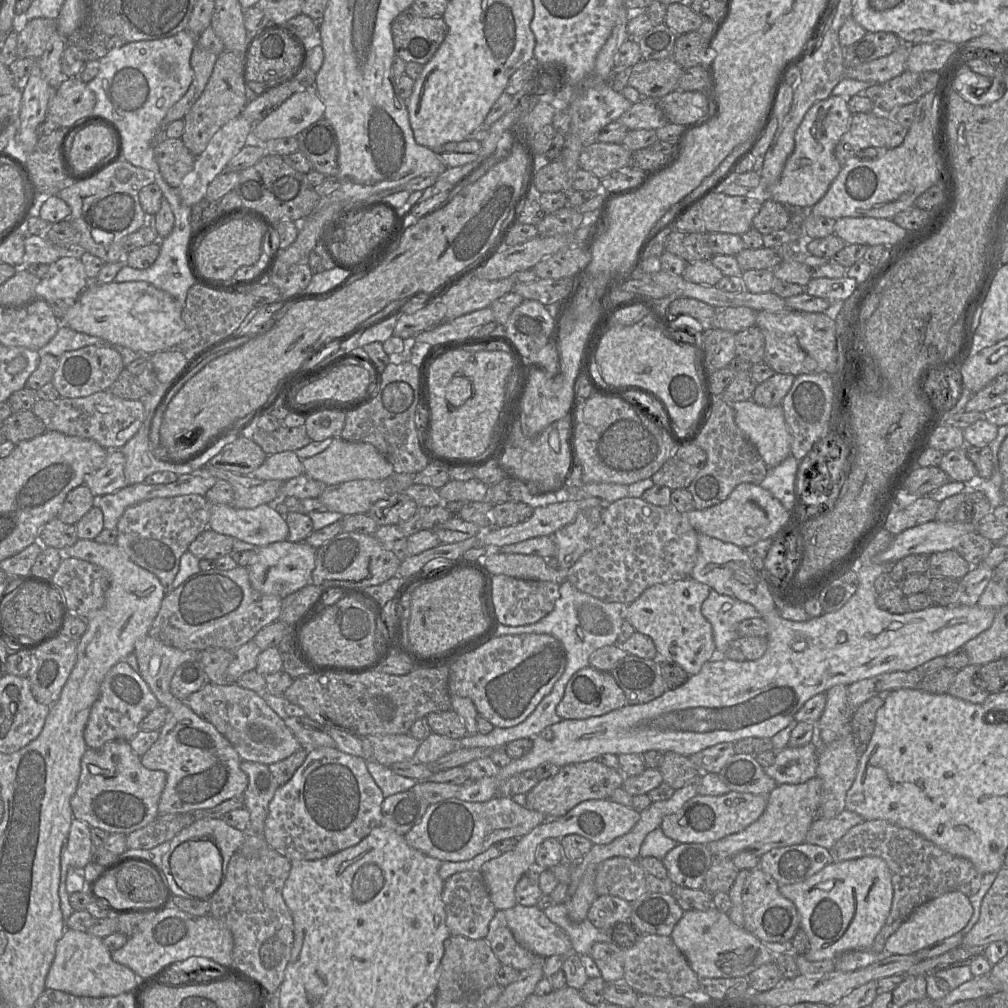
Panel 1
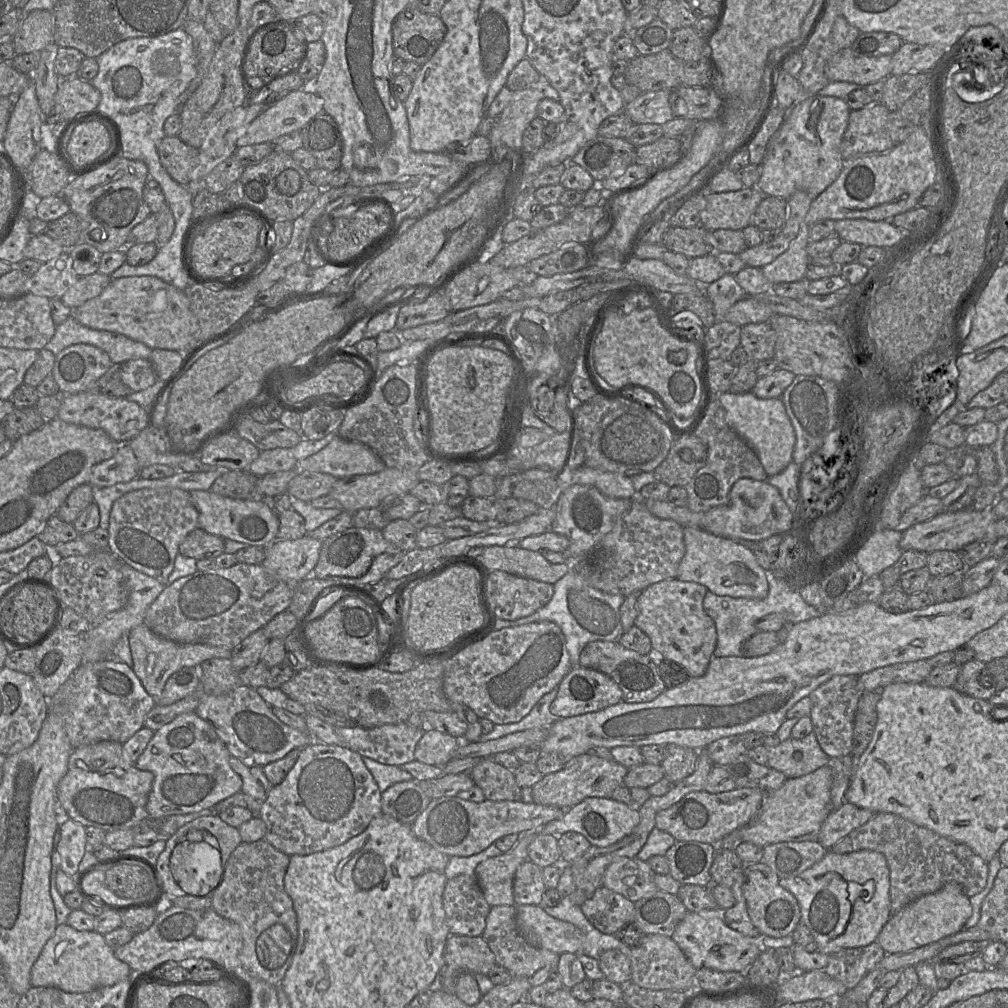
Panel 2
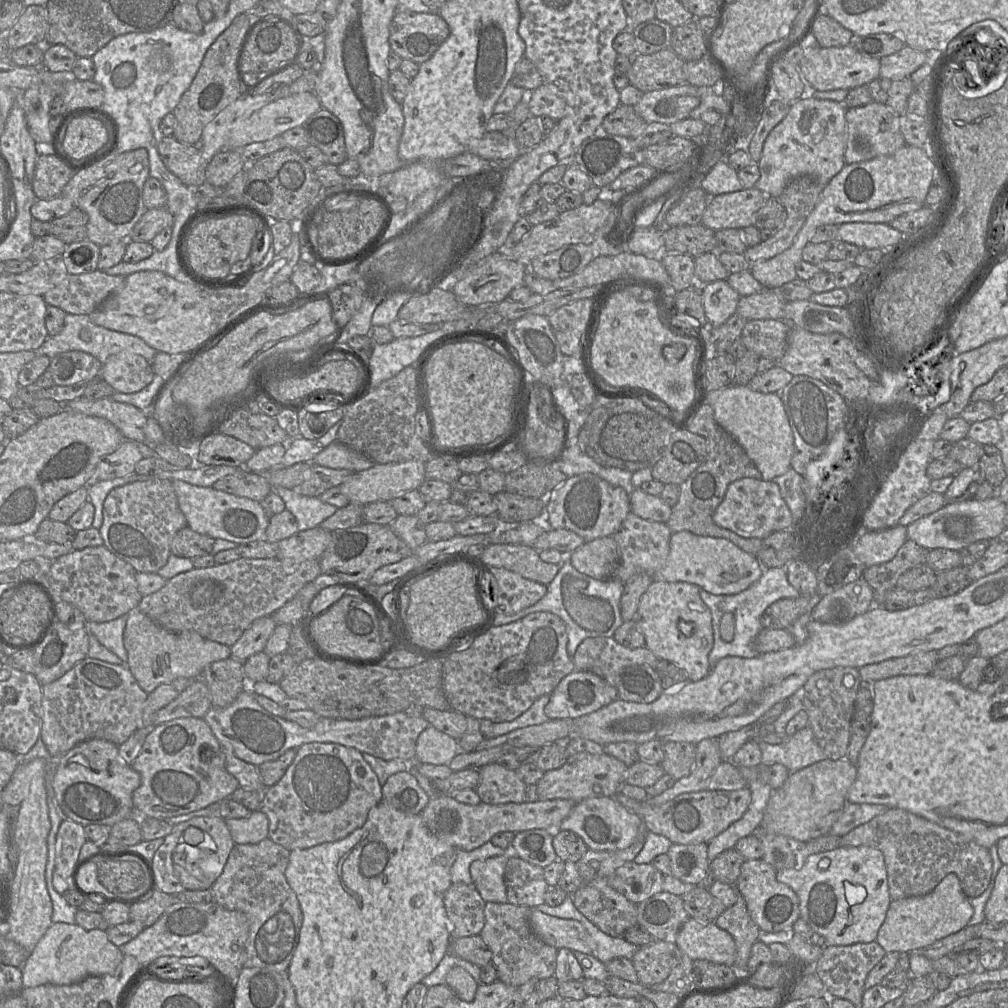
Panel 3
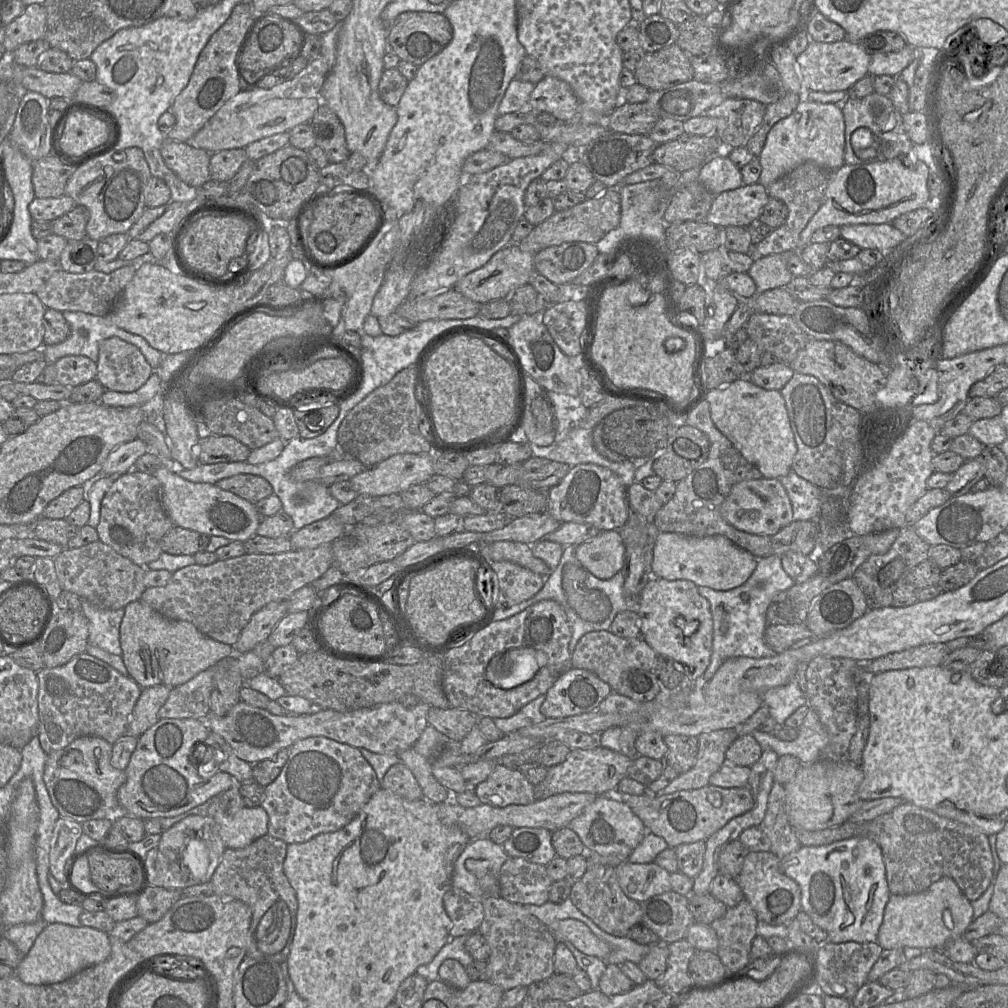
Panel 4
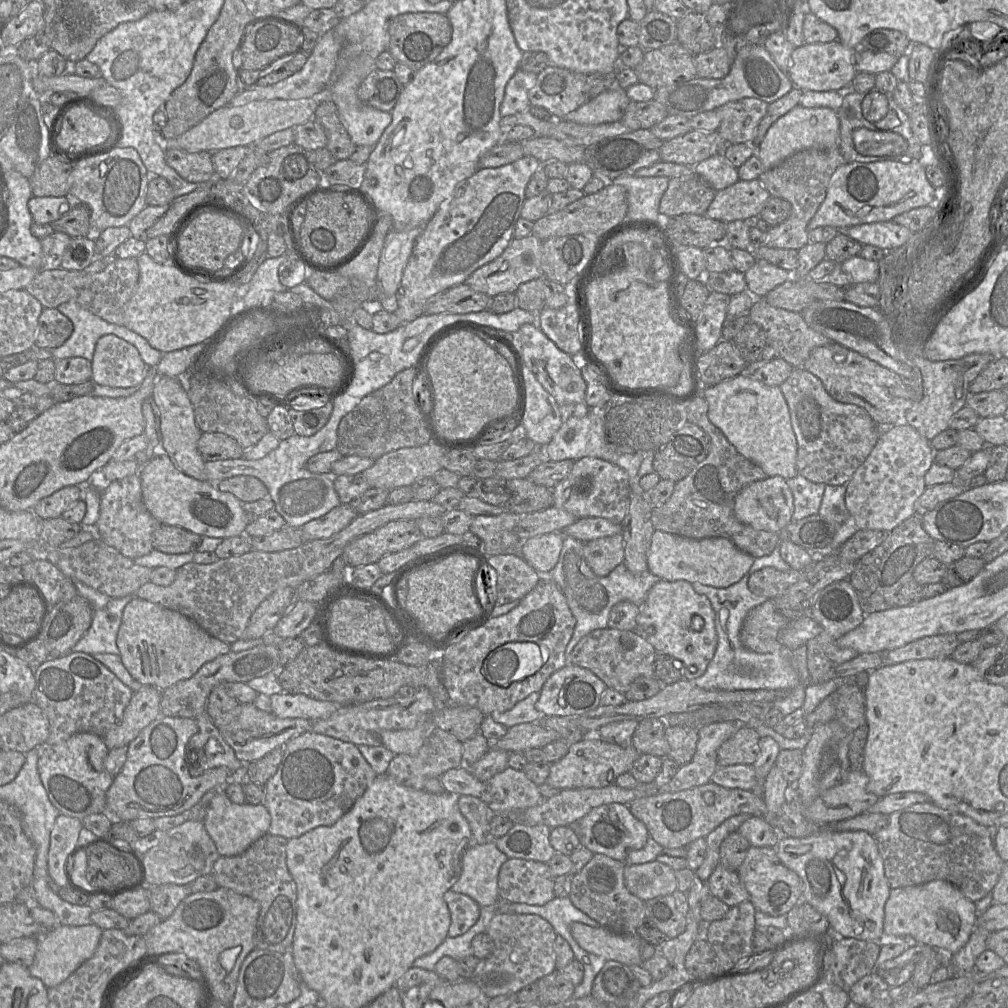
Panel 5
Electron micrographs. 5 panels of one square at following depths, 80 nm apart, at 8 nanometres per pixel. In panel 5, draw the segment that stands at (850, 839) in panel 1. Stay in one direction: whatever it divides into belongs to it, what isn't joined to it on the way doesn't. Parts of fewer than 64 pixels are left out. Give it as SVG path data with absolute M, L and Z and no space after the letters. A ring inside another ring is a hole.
M931 801L913 804L888 816L888 824L873 836L891 889L921 885L933 880L946 880L958 887L972 902L979 901L992 892L1000 878L1004 861L996 851L988 827L966 815L940 808Z

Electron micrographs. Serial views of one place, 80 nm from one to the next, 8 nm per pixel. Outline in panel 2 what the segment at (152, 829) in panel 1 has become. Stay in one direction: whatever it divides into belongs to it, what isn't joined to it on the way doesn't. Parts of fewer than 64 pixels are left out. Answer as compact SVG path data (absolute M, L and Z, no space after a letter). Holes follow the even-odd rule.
M213 809L199 812L170 815L161 818L146 817L132 828L134 846L146 847L153 843L167 841L180 827L203 816L216 816Z

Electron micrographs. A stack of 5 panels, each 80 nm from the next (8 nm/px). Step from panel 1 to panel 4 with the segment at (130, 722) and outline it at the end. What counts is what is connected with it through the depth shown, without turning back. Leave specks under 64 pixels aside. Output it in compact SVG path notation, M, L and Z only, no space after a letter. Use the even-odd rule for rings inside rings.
M85 651L61 666L37 671L38 738L49 755L65 748L81 736L98 736L114 744L125 735L130 716L142 688L130 676L124 676L108 663Z

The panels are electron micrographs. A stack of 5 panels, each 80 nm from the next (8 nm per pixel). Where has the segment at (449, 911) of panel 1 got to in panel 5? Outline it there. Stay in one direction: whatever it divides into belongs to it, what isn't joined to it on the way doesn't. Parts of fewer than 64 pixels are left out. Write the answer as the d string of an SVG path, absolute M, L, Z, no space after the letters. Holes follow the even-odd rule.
M451 889L444 893L443 898L451 916L448 936L463 935L479 919L481 907L469 896L454 892Z

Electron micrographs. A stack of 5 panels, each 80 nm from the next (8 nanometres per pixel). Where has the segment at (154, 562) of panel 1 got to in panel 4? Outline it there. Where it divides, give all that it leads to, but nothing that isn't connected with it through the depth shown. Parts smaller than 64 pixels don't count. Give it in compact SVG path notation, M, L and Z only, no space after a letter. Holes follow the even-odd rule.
M131 469L120 475L105 493L101 501L100 521L95 529L104 544L133 563L147 568L150 562L158 559L163 553L161 540L173 526L172 520L162 505L162 488L158 479L154 475Z

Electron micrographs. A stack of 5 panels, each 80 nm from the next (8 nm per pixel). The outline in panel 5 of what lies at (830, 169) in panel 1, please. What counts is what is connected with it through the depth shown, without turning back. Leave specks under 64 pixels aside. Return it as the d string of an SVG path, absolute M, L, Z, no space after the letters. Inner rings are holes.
M797 105L769 127L761 143L754 148L754 153L760 159L763 171L766 171L797 152L834 148L839 148L839 119L836 111L827 107L805 108Z

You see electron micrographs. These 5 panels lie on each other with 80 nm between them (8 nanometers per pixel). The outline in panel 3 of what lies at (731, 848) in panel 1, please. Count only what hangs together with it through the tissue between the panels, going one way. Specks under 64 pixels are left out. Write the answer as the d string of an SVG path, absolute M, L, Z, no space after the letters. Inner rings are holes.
M825 759L790 773L782 787L772 793L758 830L809 842L829 834L847 804L847 794L857 777L856 765L845 759Z

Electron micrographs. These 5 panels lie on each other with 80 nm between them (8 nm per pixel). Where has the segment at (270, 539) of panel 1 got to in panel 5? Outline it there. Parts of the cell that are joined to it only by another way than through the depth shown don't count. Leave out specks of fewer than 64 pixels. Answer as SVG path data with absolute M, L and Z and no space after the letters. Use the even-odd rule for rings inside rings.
M168 454L153 456L138 475L145 507L161 524L179 526L201 536L215 538L244 535L249 521L242 502L233 494L220 491L217 485L186 475Z

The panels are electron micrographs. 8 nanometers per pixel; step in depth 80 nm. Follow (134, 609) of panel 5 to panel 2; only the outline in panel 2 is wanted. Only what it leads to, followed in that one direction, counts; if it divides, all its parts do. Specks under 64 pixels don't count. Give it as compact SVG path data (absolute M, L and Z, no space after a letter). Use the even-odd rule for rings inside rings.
M144 623L128 632L132 669L149 695L159 697L169 677L183 667L196 667L213 658L229 658L231 650L222 646L176 643L154 634Z

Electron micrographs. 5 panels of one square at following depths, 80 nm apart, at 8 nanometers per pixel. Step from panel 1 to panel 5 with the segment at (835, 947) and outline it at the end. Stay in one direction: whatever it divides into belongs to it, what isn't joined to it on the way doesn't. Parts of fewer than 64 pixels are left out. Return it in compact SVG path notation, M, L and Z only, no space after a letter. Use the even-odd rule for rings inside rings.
M821 826L807 837L782 837L776 852L780 861L801 878L802 901L827 918L834 937L872 942L885 939L885 904L891 887L873 835L866 831L836 831L831 826Z

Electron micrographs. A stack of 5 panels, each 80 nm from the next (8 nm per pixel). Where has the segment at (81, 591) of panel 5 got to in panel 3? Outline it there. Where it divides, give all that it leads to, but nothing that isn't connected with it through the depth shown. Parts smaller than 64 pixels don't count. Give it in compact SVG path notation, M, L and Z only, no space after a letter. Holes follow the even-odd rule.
M127 614L107 622L86 621L87 633L93 634L98 641L116 654L126 665L128 655L123 642Z

